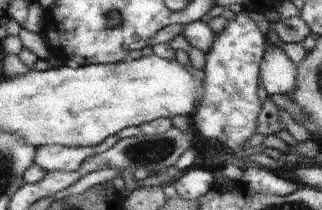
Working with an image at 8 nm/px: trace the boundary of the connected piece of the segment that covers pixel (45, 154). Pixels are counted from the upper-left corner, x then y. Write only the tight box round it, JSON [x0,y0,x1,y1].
[35,145,94,172]

